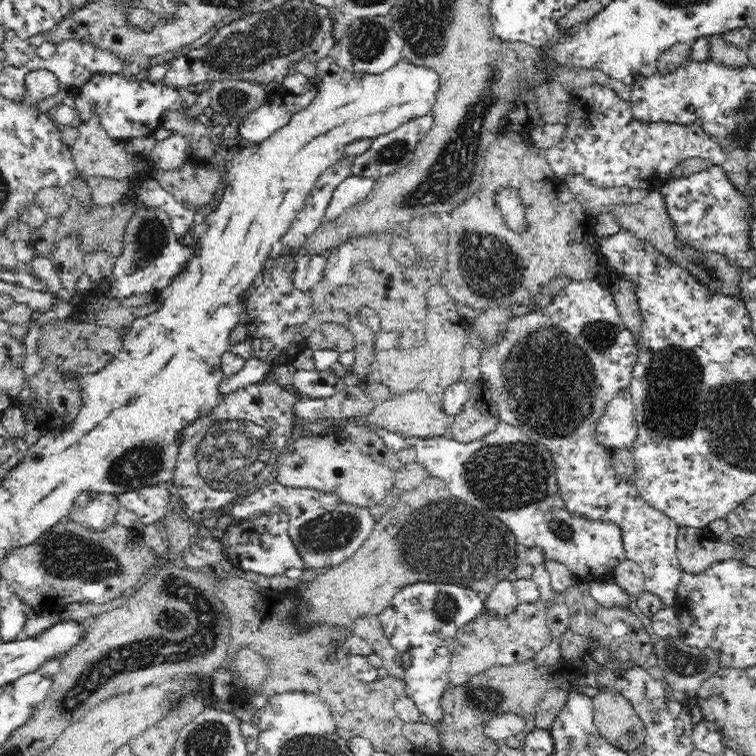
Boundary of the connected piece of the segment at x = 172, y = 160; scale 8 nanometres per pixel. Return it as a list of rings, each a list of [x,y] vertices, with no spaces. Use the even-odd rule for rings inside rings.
[[[172,132],[167,139],[156,141],[154,148],[145,157],[156,168],[178,171],[182,170],[182,164],[186,162],[186,154],[188,154],[188,148],[186,148],[184,137]]]

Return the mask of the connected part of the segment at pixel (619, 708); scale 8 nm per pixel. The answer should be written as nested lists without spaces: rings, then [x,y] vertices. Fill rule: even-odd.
[[[613,690],[600,692],[594,696],[593,705],[595,726],[600,735],[625,751],[642,747],[647,731],[626,697]]]

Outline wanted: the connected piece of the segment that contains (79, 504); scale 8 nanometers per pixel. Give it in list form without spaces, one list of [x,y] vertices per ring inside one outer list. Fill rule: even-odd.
[[[85,492],[79,494],[68,518],[69,521],[79,523],[89,529],[102,531],[116,521],[115,516],[119,507],[117,495]]]

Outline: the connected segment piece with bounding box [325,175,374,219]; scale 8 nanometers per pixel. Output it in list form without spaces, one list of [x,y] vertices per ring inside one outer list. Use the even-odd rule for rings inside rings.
[[[348,176],[333,189],[330,203],[325,211],[325,219],[337,218],[350,206],[361,202],[372,190],[372,178]]]

